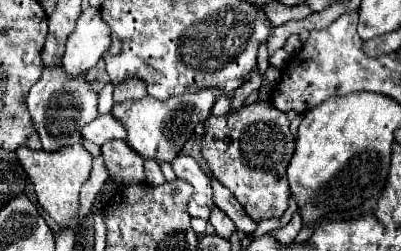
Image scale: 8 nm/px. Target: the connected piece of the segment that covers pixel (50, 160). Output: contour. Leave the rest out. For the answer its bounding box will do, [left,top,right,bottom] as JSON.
[16,143,92,235]

